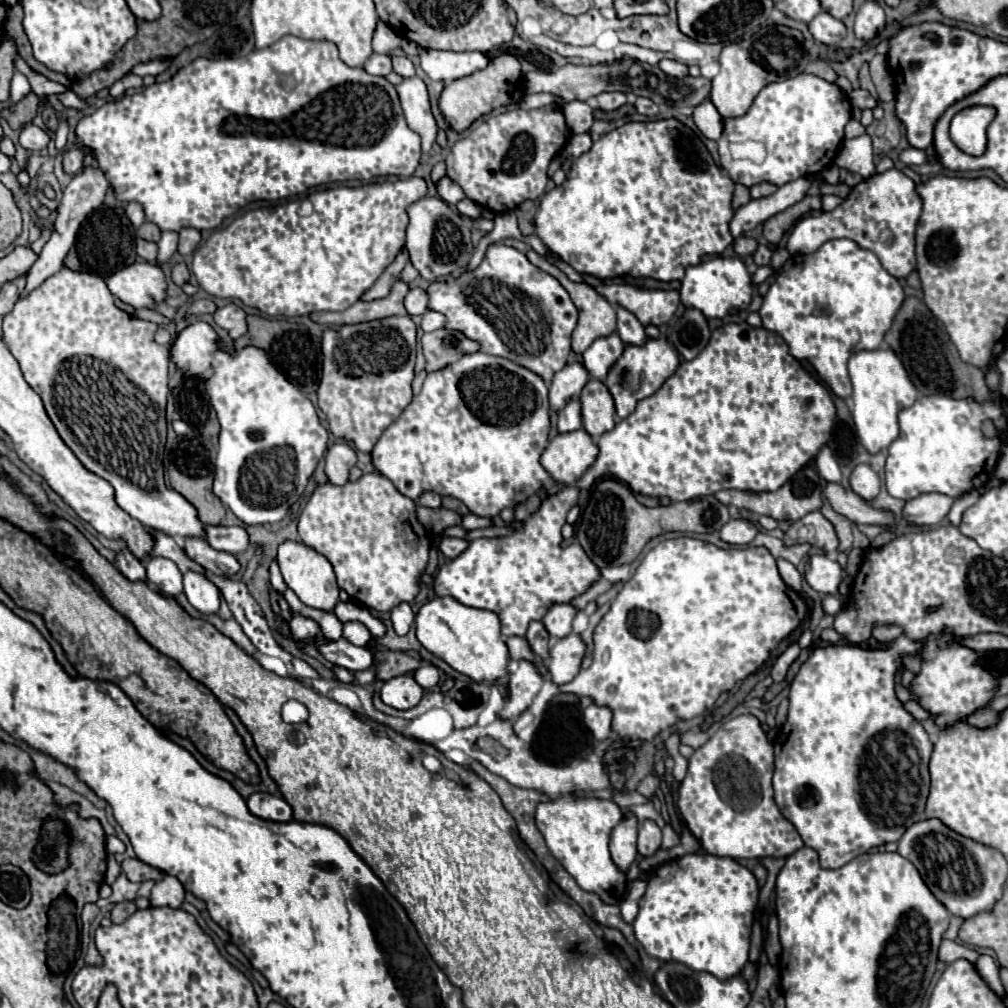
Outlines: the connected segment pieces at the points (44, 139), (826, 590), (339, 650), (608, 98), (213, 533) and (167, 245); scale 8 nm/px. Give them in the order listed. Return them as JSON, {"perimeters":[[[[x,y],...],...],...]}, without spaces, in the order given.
{"perimeters":[[[[26,125],[24,129],[20,129],[20,137],[18,137],[18,143],[28,149],[28,151],[42,151],[46,149],[50,141],[50,135],[40,129],[40,127],[34,127],[34,125]]],[[[812,555],[806,565],[806,581],[812,589],[824,595],[834,595],[842,581],[842,567],[826,555]]],[[[318,635],[314,639],[314,645],[322,653],[324,659],[348,671],[364,671],[372,665],[372,659],[374,659],[370,649],[352,645],[346,637],[340,637],[338,641],[330,641],[324,635]]],[[[600,93],[596,99],[598,99],[602,111],[614,111],[626,103],[624,93]]],[[[208,525],[206,541],[218,551],[226,551],[234,555],[244,553],[250,545],[250,537],[244,527],[224,527],[224,525],[216,525],[216,527]]],[[[164,231],[158,241],[158,261],[168,261],[178,247],[178,233],[176,231]]]]}

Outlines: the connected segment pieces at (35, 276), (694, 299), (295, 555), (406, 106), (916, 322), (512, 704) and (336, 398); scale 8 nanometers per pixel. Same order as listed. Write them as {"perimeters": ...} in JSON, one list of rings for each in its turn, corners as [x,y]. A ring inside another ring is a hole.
{"perimeters":[[[[90,165],[90,167],[84,167],[80,173],[76,173],[70,181],[70,185],[64,189],[64,197],[60,199],[58,203],[58,219],[54,223],[54,233],[50,237],[50,241],[44,245],[42,253],[38,255],[38,261],[32,265],[30,273],[26,275],[26,287],[24,291],[20,293],[20,297],[28,297],[36,287],[40,287],[48,277],[52,277],[54,273],[58,273],[62,269],[62,261],[70,249],[70,245],[74,243],[74,237],[82,225],[82,221],[86,219],[86,215],[90,215],[94,211],[94,207],[100,207],[102,201],[104,201],[104,195],[108,191],[108,179],[106,175],[96,167],[96,165]],[[102,179],[104,179],[104,189],[102,189]]],[[[710,257],[698,265],[690,265],[686,269],[686,277],[682,279],[680,299],[694,309],[702,309],[706,317],[726,317],[730,309],[746,309],[750,305],[754,291],[752,275],[748,273],[746,265],[738,257]]],[[[284,541],[278,547],[278,565],[282,571],[282,577],[286,581],[286,585],[300,597],[302,603],[306,603],[308,607],[316,607],[316,609],[324,609],[324,611],[332,611],[334,605],[338,603],[338,585],[336,585],[336,577],[332,571],[330,561],[320,555],[318,551],[310,549],[304,543],[296,543],[296,541]]],[[[420,77],[404,79],[400,85],[396,85],[396,91],[400,97],[408,127],[420,135],[422,149],[430,151],[432,143],[436,141],[438,127],[436,127],[436,121],[434,121],[432,111],[430,111],[424,81]]],[[[906,297],[900,311],[894,317],[890,331],[884,341],[902,357],[906,371],[922,395],[950,395],[950,397],[976,397],[978,401],[986,401],[990,391],[984,381],[984,371],[968,365],[960,359],[954,343],[950,341],[942,321],[938,321],[930,309],[918,297]]],[[[520,659],[516,673],[510,675],[508,681],[510,699],[506,699],[500,717],[516,719],[522,711],[526,711],[532,705],[532,699],[540,691],[540,687],[542,687],[542,675],[538,673],[536,665],[532,661]]],[[[394,315],[386,319],[328,327],[322,333],[322,379],[318,385],[318,407],[326,413],[330,433],[336,439],[352,443],[362,453],[372,453],[376,441],[388,425],[392,425],[400,413],[412,401],[410,383],[414,379],[414,359],[416,359],[416,325],[404,315]]]]}

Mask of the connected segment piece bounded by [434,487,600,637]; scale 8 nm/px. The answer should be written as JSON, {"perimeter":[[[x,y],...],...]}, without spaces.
{"perimeter":[[[564,487],[560,493],[546,497],[540,509],[524,521],[524,529],[514,531],[514,535],[470,541],[464,553],[438,569],[436,595],[450,595],[468,607],[490,609],[498,613],[506,637],[524,635],[530,621],[542,619],[556,603],[570,603],[600,577],[598,567],[580,545],[562,547],[560,529],[566,523],[568,509],[576,503],[578,489]]]}

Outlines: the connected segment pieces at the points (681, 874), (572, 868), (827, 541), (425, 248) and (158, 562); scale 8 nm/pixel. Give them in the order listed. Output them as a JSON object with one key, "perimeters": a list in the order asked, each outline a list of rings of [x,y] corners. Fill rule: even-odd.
{"perimeters":[[[[710,853],[684,855],[658,867],[648,877],[640,913],[632,927],[650,957],[678,961],[692,971],[706,971],[724,981],[738,975],[748,963],[750,929],[758,898],[756,877],[734,859]]],[[[568,795],[536,805],[536,827],[552,855],[584,891],[596,893],[608,905],[620,903],[626,895],[626,876],[610,860],[609,851],[610,833],[618,821],[622,821],[622,809],[608,799]]],[[[812,511],[810,515],[794,521],[790,525],[790,529],[786,531],[784,541],[786,541],[786,545],[810,543],[828,555],[834,555],[838,551],[836,531],[834,531],[832,523],[820,511]]],[[[424,197],[422,201],[416,201],[408,207],[408,215],[410,225],[406,235],[406,249],[410,253],[412,265],[420,271],[424,279],[438,279],[452,273],[458,267],[468,265],[474,253],[470,229],[450,205],[446,205],[442,199],[436,197]]],[[[152,557],[146,565],[146,571],[148,571],[148,581],[154,583],[160,593],[170,597],[182,593],[182,573],[174,561],[166,557]]]]}

